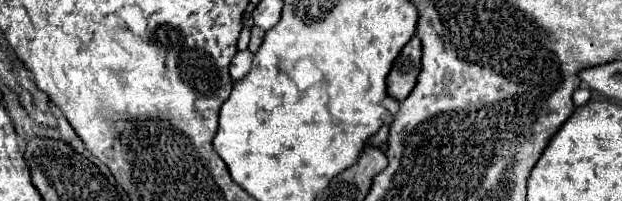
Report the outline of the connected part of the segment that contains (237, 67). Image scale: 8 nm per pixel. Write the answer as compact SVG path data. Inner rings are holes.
M249 49L237 51L237 55L231 61L231 77L233 77L233 81L243 79L251 71L251 61L253 61L253 53Z

